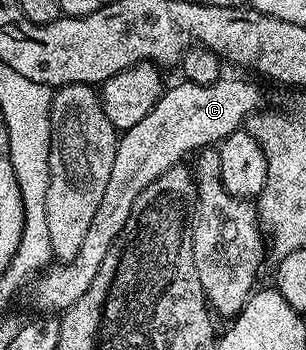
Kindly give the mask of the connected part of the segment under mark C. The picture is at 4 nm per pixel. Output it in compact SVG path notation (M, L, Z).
M223 77L212 85L197 85L196 82L186 80L178 81L178 84L170 86L163 92L156 105L143 117L137 125L132 125L132 129L121 132L118 148L116 149L116 161L112 161L112 173L108 177L108 189L104 189L104 201L100 201L100 209L96 209L96 217L92 217L92 225L88 228L87 235L84 236L84 245L80 253L70 263L55 262L47 266L39 274L32 284L34 291L34 303L42 313L61 313L70 307L84 293L88 293L88 285L92 285L96 273L100 273L100 265L104 265L104 257L108 249L116 241L116 237L124 229L128 217L132 213L132 205L136 205L136 197L156 181L168 169L183 162L186 154L197 153L206 147L214 147L221 144L223 139L228 138L231 133L239 130L243 126L245 119L255 114L262 106L262 93L252 83L242 79L229 79Z

